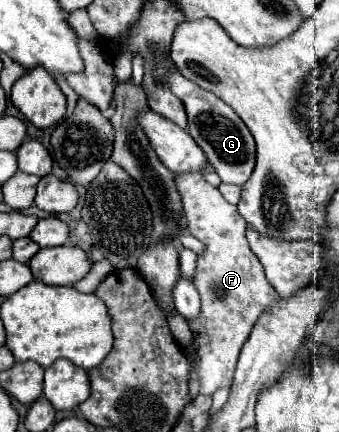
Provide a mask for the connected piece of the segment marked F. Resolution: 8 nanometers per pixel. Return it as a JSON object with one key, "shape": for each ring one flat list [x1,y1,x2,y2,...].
{"shape":[[176,175,176,183,184,199,188,229,196,239,206,243,206,253,198,257,194,279,202,301,202,315,196,323,190,323,190,329,194,333,194,343,198,343,196,361,200,393,212,395,220,387,232,385,242,345,248,341,260,315,270,311,280,295,272,291,260,261,248,245,248,225,240,217,236,205,230,205,216,187,206,183,202,175]]}

